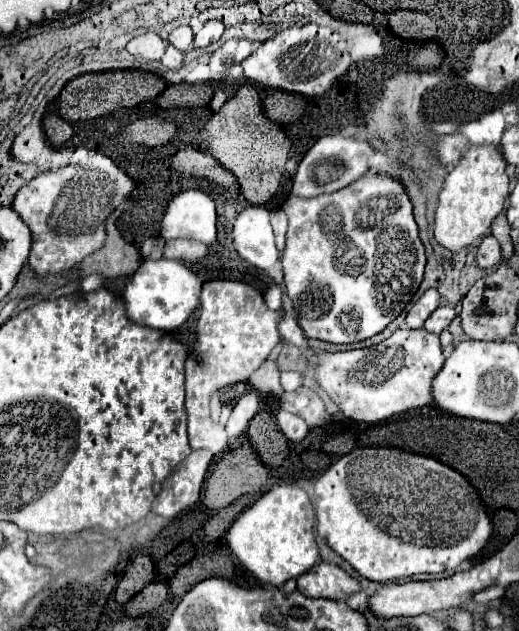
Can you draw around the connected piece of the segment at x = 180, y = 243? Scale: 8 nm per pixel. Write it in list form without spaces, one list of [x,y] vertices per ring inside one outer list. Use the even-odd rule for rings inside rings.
[[[173,240],[173,242],[167,242],[165,250],[163,250],[165,258],[177,258],[177,260],[186,262],[188,260],[190,263],[206,254],[207,246],[201,242],[195,242],[195,240]]]

